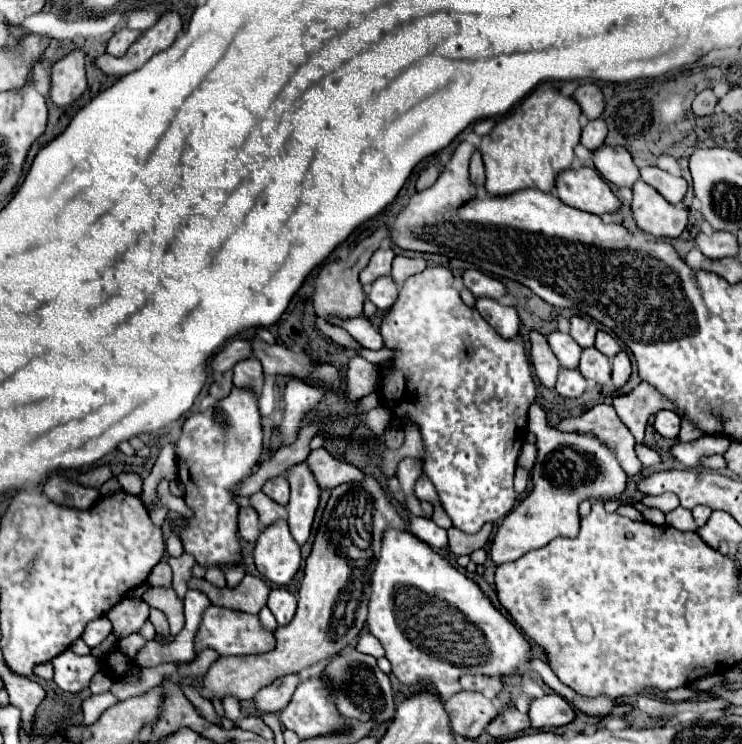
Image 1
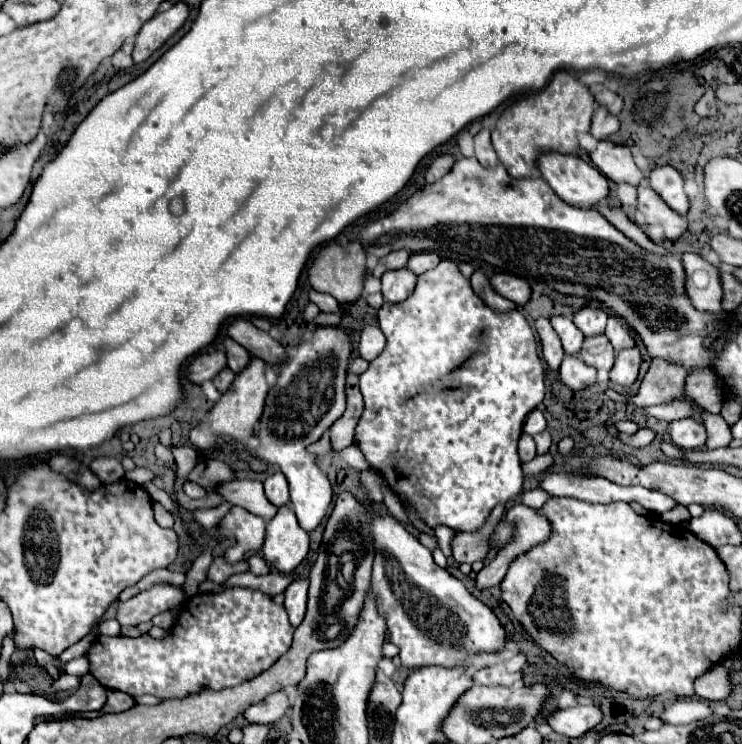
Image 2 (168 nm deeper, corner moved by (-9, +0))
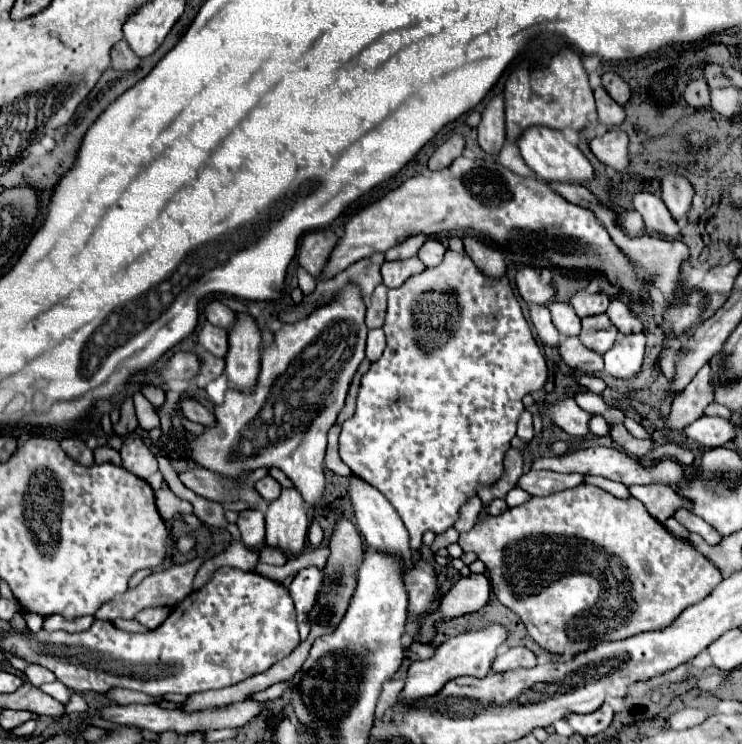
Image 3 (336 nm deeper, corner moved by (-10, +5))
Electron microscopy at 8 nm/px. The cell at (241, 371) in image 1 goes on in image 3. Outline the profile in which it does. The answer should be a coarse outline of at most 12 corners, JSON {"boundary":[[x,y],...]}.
{"boundary":[[204,323],[198,343],[216,357],[228,351],[226,329]]}

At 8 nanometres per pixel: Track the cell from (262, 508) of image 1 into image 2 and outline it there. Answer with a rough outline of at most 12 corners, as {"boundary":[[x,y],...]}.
{"boundary":[[237,478],[217,492],[269,522],[277,512],[259,480]]}

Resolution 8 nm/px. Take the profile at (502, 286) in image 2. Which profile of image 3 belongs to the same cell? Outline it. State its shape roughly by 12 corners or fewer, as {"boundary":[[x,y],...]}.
{"boundary":[[522,267],[516,287],[530,305],[546,305],[556,295],[552,283],[542,283],[538,271]]}

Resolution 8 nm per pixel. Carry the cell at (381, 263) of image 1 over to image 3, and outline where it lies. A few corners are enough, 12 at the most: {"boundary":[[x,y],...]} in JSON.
{"boundary":[[414,235],[386,251],[386,259],[410,259],[420,251],[426,235]]}

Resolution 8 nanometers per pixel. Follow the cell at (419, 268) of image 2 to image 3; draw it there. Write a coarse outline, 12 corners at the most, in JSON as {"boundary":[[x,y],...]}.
{"boundary":[[428,239],[418,251],[426,267],[442,261],[446,247],[438,239]]}

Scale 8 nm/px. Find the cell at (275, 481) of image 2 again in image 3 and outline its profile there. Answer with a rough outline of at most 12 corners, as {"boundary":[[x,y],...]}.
{"boundary":[[274,477],[254,483],[254,489],[268,503],[278,499],[282,487]]}

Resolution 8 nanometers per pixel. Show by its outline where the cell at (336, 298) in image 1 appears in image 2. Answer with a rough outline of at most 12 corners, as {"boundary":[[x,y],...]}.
{"boundary":[[329,242],[309,268],[317,292],[341,304],[363,294],[361,242]]}

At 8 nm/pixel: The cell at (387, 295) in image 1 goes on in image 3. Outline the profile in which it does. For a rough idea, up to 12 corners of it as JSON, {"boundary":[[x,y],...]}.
{"boundary":[[418,257],[386,261],[382,265],[382,283],[388,289],[424,271]]}

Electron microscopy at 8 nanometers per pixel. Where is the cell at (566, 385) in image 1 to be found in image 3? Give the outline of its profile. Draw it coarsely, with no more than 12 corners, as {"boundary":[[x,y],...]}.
{"boundary":[[578,337],[560,343],[562,359],[580,373],[604,369],[602,355]]}

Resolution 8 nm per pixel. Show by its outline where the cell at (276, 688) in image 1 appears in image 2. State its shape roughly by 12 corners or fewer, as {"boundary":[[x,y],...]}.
{"boundary":[[279,690],[245,710],[253,724],[273,724],[291,708]]}

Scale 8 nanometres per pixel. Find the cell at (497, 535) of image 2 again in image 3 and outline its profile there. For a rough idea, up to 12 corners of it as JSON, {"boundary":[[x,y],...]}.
{"boundary":[[530,497],[458,545],[550,653],[722,581],[638,499]]}

